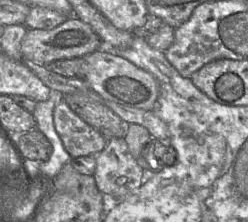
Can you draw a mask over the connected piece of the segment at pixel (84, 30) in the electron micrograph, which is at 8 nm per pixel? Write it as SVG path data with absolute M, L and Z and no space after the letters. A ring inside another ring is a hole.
M69 17L61 25L50 29L28 29L21 41L22 57L38 65L49 65L51 62L62 59L84 57L99 49L101 38L89 25L79 18Z

